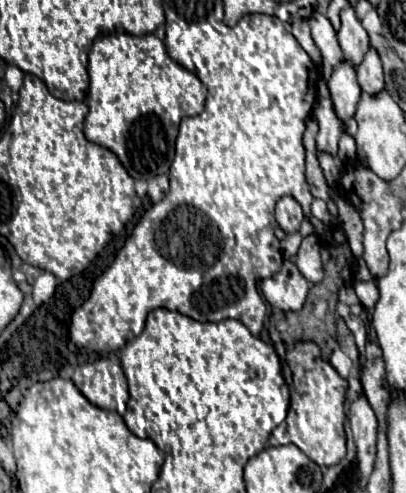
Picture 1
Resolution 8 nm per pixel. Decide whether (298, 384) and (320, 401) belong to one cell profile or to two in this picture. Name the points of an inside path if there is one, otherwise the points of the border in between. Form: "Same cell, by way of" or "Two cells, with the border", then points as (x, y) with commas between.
Same cell, by way of (313, 394), (319, 401)

